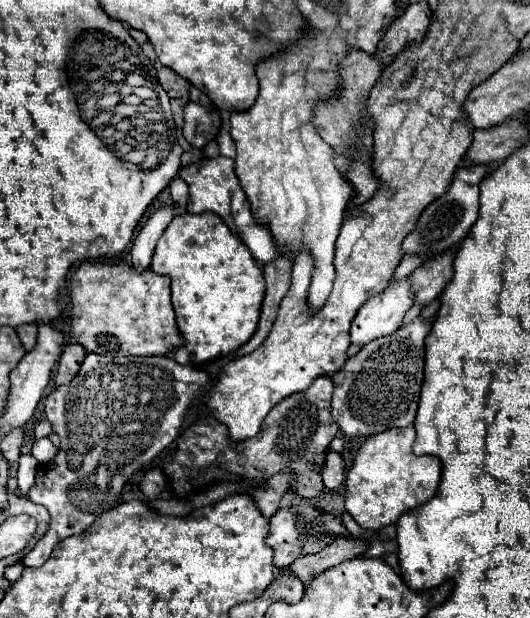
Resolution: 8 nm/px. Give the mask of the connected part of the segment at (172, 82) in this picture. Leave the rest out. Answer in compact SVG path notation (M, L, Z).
M149 42L143 44L143 52L145 52L145 56L153 62L155 70L157 70L159 84L161 84L161 86L165 88L165 92L171 96L173 120L175 120L177 128L181 128L181 126L183 126L183 108L185 108L185 104L189 102L189 88L191 88L191 84L189 84L189 80L185 80L185 78L181 78L179 74L175 74L171 68L163 66L163 64L157 60L155 50L153 50L153 46L151 46Z

